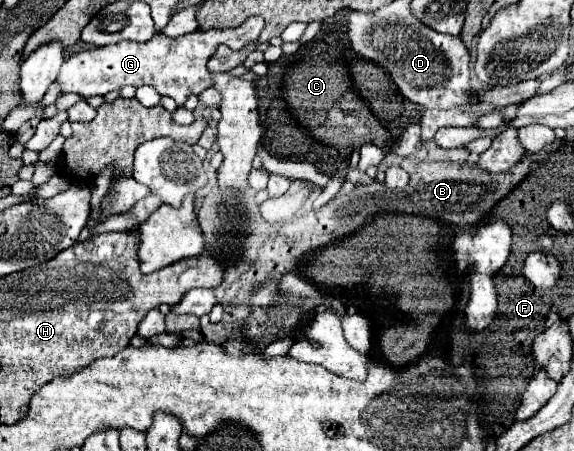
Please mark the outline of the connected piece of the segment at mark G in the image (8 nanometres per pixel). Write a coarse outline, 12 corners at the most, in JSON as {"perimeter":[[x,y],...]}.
{"perimeter":[[261,17],[235,29],[157,33],[71,55],[63,93],[151,85],[183,105],[213,87],[207,61],[257,41]]}

